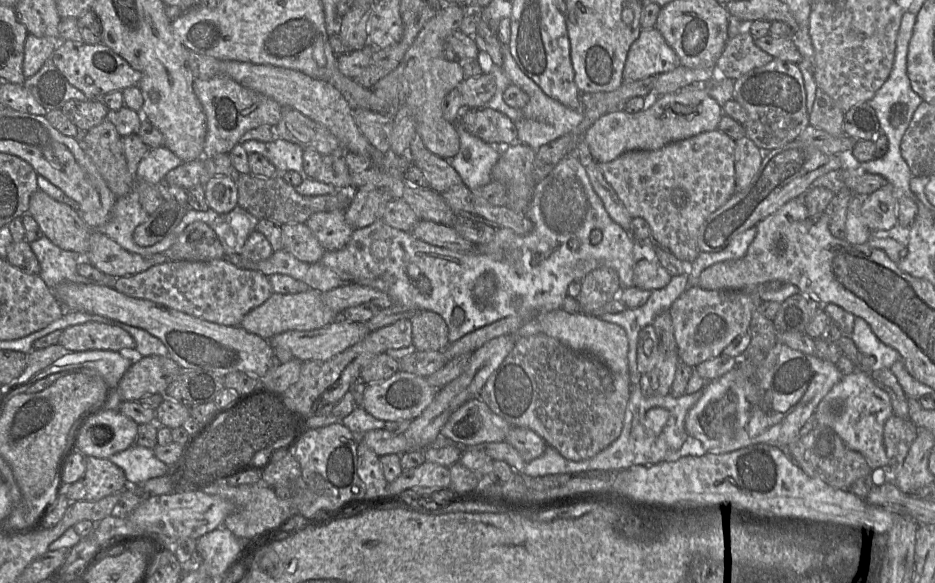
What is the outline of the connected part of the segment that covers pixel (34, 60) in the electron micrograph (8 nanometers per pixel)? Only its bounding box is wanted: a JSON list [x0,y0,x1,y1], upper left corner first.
[23,34,60,79]

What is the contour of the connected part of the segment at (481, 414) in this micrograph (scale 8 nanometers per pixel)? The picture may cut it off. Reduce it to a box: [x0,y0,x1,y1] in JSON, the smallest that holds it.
[440,397,512,448]

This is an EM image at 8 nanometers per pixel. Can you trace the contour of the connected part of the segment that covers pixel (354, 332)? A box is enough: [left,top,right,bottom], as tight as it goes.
[268,319,371,362]

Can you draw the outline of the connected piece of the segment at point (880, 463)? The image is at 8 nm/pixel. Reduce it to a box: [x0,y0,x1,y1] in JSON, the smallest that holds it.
[813,371,893,470]

